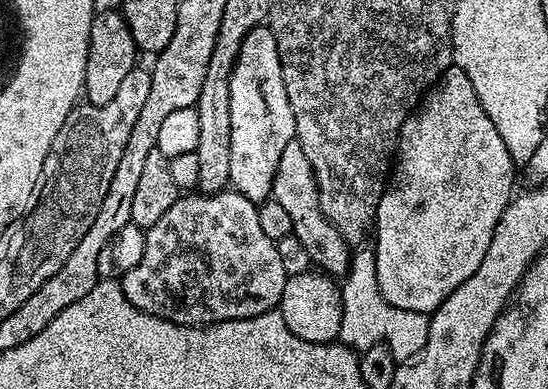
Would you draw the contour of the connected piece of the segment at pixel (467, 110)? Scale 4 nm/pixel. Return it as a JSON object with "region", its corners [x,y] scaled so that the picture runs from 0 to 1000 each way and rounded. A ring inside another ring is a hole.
{"region":[[[828,170],[814,175],[732,324],[717,440],[684,542],[681,635],[688,704],[681,717],[710,787],[790,805],[878,684],[878,663],[885,663],[885,643],[892,643],[892,622],[900,622],[900,591],[907,591],[907,571],[942,491],[940,432],[942,411],[929,396],[922,365],[914,365],[914,344],[907,344],[907,324],[900,324],[892,293],[885,293],[849,180]]]}

